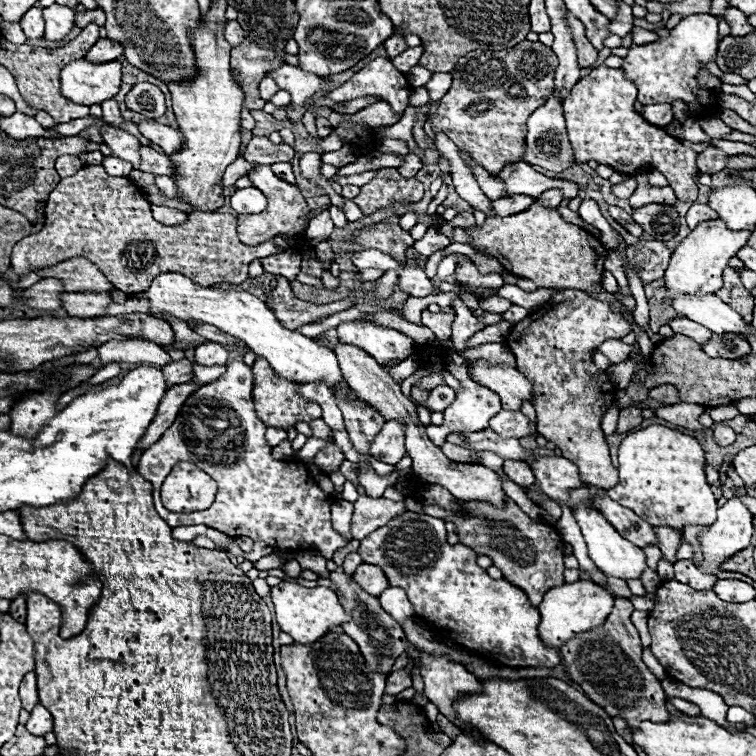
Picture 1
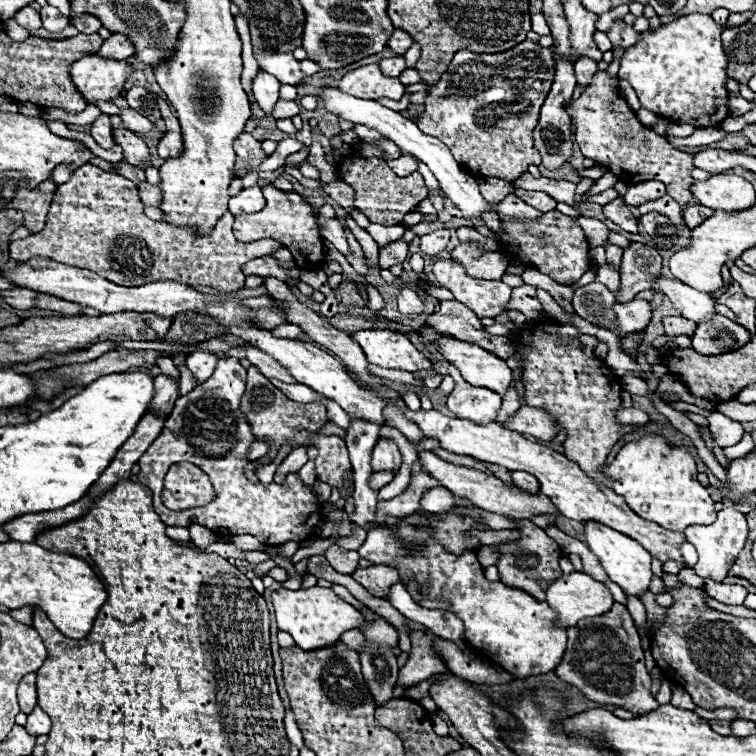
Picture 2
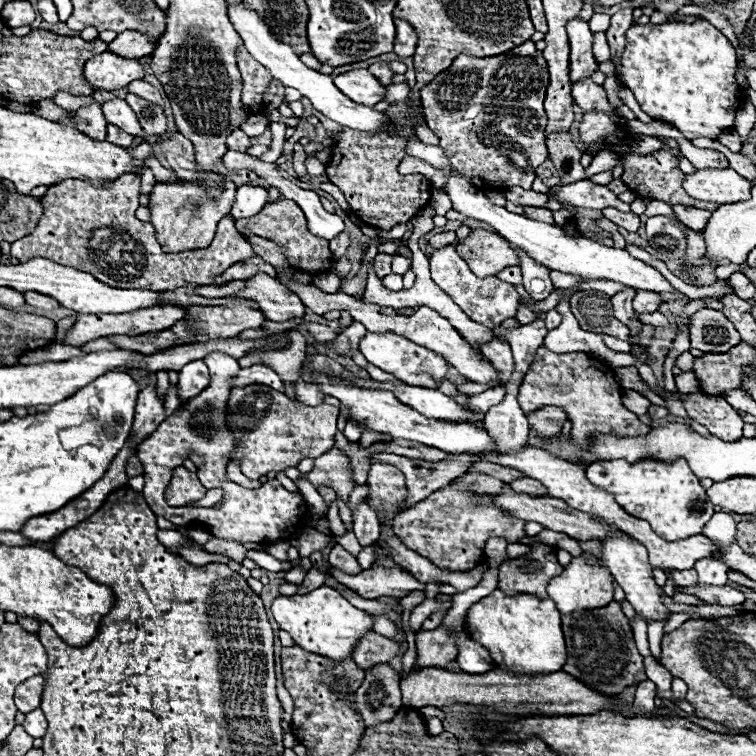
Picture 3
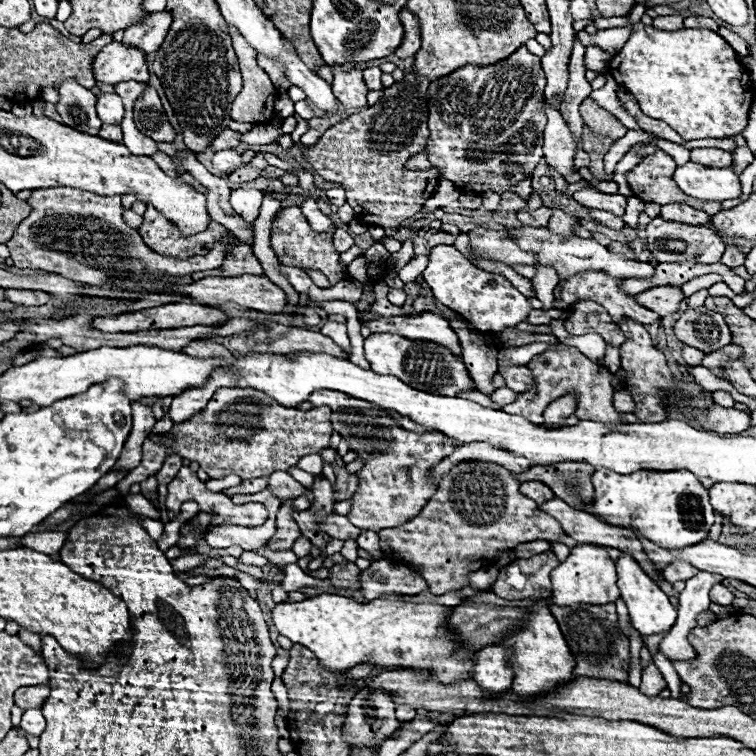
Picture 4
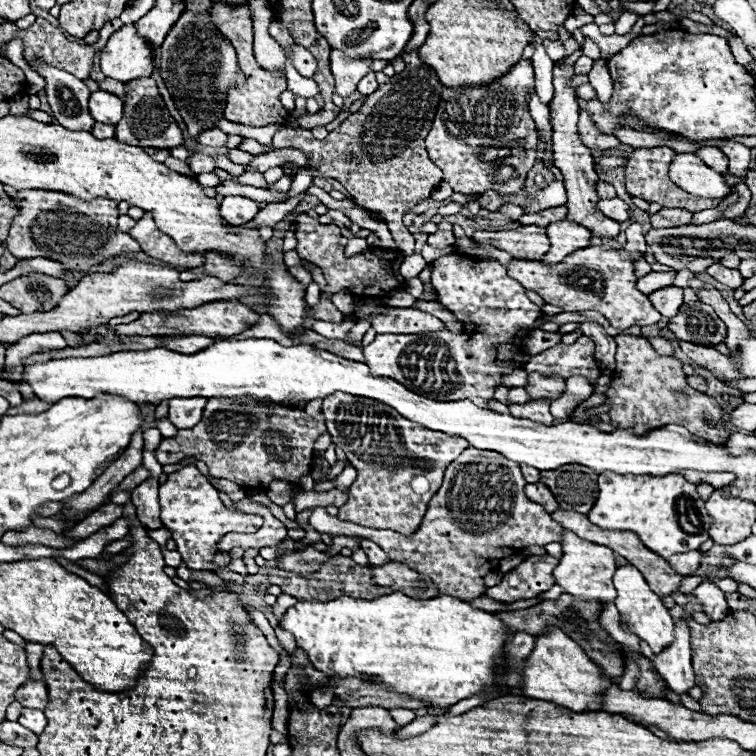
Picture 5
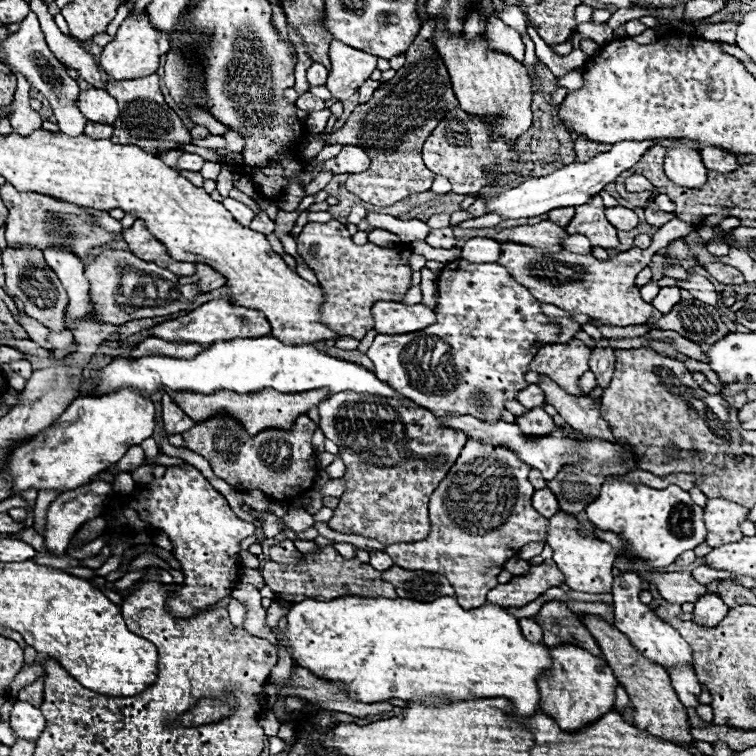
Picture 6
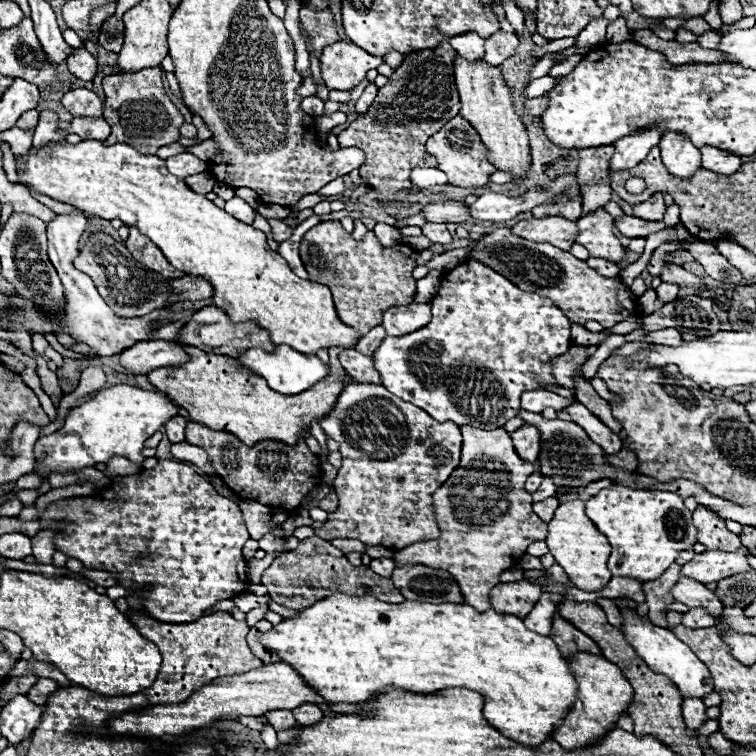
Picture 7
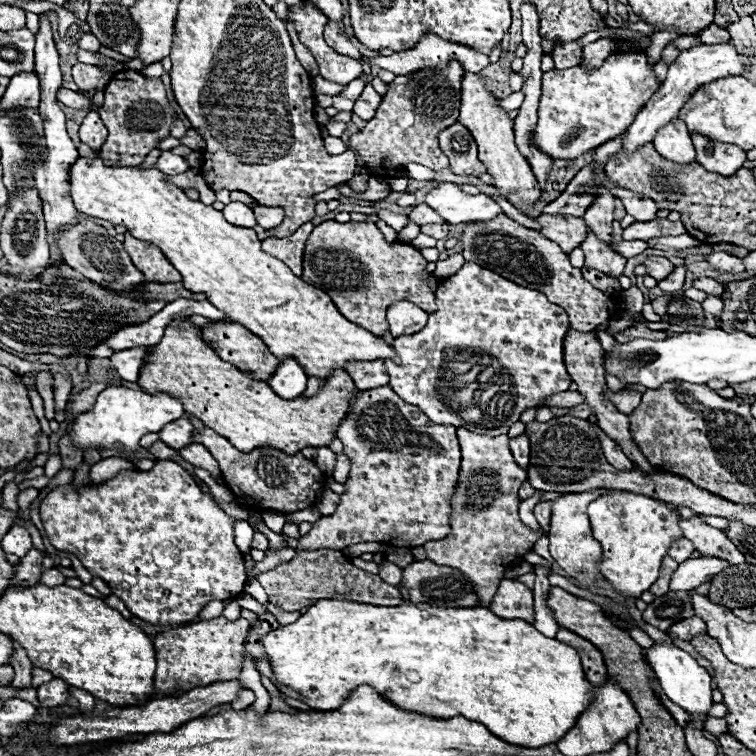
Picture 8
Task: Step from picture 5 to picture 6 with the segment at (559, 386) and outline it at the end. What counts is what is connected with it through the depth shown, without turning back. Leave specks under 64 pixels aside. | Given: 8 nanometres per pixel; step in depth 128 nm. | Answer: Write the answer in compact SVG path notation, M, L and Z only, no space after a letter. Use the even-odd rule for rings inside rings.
M542 376L538 384L546 394L546 404L552 404L558 414L568 422L570 428L578 432L586 432L586 436L594 436L598 440L614 440L608 422L602 418L598 406L588 396L572 396L566 394L556 382Z

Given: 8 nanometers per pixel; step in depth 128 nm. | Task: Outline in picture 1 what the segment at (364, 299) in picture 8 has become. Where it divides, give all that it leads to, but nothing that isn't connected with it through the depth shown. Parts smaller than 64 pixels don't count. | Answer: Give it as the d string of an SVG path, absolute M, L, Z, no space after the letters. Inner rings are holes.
M266 164L258 166L254 172L250 172L248 178L268 198L268 208L260 214L238 214L238 238L240 238L240 242L248 244L248 246L256 246L256 244L262 244L264 240L270 240L274 236L288 234L288 236L298 238L296 246L308 246L304 232L306 232L306 226L308 226L312 216L310 216L310 208L308 208L306 200L302 198L300 190L296 186L280 180L278 176L274 176L270 166L266 166Z

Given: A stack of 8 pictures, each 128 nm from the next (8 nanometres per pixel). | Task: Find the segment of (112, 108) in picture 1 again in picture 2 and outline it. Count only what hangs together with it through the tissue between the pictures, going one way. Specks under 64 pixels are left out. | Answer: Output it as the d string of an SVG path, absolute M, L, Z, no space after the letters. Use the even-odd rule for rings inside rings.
M110 116L110 122L112 122L114 142L124 148L126 162L128 162L128 164L134 164L134 166L144 164L144 168L150 166L150 154L148 154L146 142L144 142L142 138L138 138L134 132L126 132L126 130L122 128L122 122L120 122L118 116Z

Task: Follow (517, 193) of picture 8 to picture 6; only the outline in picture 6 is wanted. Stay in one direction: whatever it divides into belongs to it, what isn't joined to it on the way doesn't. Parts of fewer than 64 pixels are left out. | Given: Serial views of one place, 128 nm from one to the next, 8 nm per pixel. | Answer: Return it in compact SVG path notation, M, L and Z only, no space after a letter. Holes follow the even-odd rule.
M444 20L436 22L434 46L450 72L452 88L460 108L474 116L482 116L482 120L494 126L494 134L516 142L532 124L532 82L526 74L526 68L506 54L492 52L484 36L472 42L466 42L462 36L450 36L444 28Z

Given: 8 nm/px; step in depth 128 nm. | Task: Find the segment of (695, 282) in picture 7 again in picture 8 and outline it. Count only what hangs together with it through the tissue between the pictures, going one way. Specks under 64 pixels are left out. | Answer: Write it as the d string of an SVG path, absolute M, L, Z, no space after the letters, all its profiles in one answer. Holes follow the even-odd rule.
M648 256L642 264L646 266L646 272L652 278L656 278L658 282L664 280L670 274L670 268L674 268L674 264L668 258L664 258L664 256Z

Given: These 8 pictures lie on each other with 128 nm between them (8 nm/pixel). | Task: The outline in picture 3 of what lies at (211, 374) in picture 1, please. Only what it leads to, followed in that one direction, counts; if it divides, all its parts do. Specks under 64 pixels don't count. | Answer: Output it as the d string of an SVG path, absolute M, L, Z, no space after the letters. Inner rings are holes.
M170 385L165 396L166 417L171 416L181 405L176 385Z

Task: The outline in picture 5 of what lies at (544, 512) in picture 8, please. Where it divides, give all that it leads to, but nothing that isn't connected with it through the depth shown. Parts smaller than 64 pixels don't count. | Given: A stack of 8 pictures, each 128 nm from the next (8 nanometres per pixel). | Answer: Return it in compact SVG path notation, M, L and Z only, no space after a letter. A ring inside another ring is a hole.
M538 482L538 484L528 484L526 486L526 496L530 498L530 500L534 500L536 504L542 504L544 508L546 508L546 512L554 512L554 508L558 508L558 502L554 500L554 496L552 496L552 492L542 484L542 482Z

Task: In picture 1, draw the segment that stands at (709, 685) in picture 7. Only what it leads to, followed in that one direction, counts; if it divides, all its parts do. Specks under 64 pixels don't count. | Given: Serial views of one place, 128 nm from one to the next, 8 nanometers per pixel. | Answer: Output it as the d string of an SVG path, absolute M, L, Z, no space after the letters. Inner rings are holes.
M578 488L570 492L570 500L576 504L574 508L574 516L582 528L582 534L586 538L588 544L588 554L592 558L592 562L606 574L606 576L614 576L614 578L622 578L622 580L636 580L642 576L642 572L646 570L646 556L642 552L642 548L630 544L628 540L624 540L606 520L604 516L600 516L598 510L594 510L590 506L590 500L594 494L602 492L602 488Z

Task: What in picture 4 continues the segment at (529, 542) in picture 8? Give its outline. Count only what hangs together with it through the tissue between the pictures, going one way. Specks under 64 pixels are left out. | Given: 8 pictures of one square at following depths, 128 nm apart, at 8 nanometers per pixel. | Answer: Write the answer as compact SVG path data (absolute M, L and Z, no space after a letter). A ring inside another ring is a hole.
M488 460L456 464L418 516L404 526L378 532L384 558L410 566L428 582L432 594L442 596L468 586L468 574L480 570L482 560L492 560L502 550L534 540L558 540L564 534L558 520L538 512L538 504L522 496L518 488L520 482L500 464ZM328 514L324 518L316 518L316 522L318 522L318 528L332 538L356 540L356 536L358 536L358 528L354 528L354 524L350 524L350 520L346 516Z

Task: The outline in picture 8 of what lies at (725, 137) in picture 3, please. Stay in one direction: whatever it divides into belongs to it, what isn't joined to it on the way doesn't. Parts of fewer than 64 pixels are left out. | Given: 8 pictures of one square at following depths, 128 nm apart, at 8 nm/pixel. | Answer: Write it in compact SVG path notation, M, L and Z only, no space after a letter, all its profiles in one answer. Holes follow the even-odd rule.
M674 118L674 120L670 120L670 124L658 128L652 144L666 160L672 160L678 164L690 164L696 160L690 132L688 132L686 124L682 124L682 120L678 120L678 118Z

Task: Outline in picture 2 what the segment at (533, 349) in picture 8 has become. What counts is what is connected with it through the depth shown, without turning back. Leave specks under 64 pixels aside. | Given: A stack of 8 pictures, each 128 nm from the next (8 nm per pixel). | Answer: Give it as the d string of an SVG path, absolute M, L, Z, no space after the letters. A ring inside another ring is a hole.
M452 258L434 262L432 272L442 288L454 294L454 300L466 304L478 318L496 318L506 312L512 288L502 280L474 280ZM360 330L352 334L362 346L370 364L390 370L430 370L432 362L400 332L392 330Z

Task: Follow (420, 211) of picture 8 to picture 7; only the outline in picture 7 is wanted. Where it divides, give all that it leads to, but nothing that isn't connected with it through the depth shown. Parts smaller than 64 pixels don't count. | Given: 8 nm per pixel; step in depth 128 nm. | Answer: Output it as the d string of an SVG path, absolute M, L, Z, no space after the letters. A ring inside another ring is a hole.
M426 204L422 210L424 218L428 222L434 224L456 224L456 222L464 222L470 214L466 208L462 208L460 204Z

